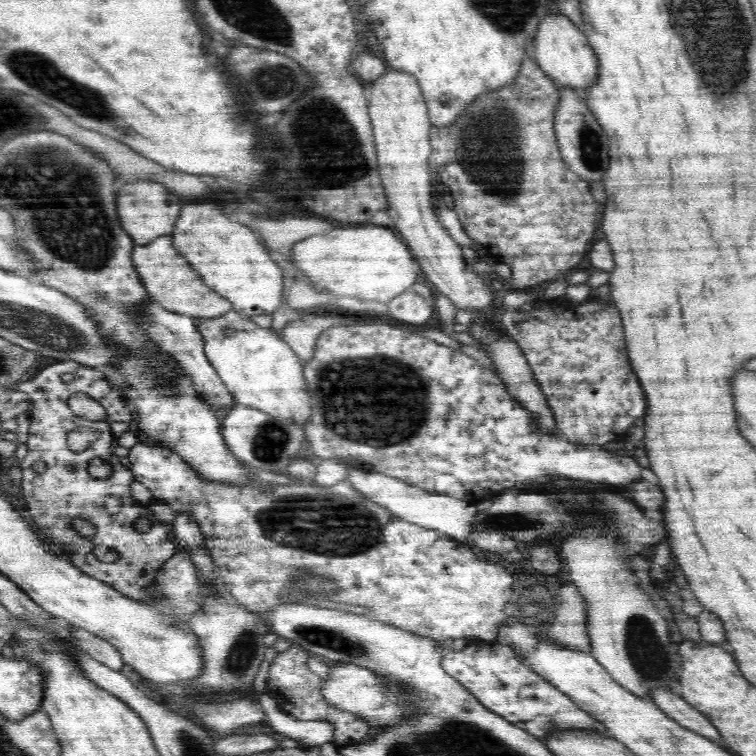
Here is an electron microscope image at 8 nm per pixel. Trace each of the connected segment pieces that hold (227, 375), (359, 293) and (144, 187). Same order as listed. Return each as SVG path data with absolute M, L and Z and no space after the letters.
M234 309L220 318L196 320L202 334L204 352L218 376L238 405L260 409L273 418L302 424L310 416L310 395L303 376L303 361L284 342L280 334L259 327L254 321L238 316Z
M348 226L330 230L330 234L324 236L310 236L302 242L296 242L292 250L301 274L308 278L311 286L319 290L328 290L336 298L360 298L361 302L389 303L399 294L411 290L412 285L418 280L420 271L416 265L414 255L410 252L408 245L400 236L396 236L394 230L382 228L382 226Z
M156 182L126 184L118 192L118 214L122 226L134 238L136 245L146 245L159 236L170 236L172 224L176 224L176 208L180 208L180 198L166 192L166 188Z

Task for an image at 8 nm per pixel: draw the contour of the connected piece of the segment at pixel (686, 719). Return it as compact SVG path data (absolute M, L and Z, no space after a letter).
M654 690L652 697L654 697L654 703L659 709L662 709L684 728L710 738L710 740L720 738L718 730L708 720L704 720L704 716L700 716L700 712L696 712L696 708L692 708L688 702L684 702L679 692Z

